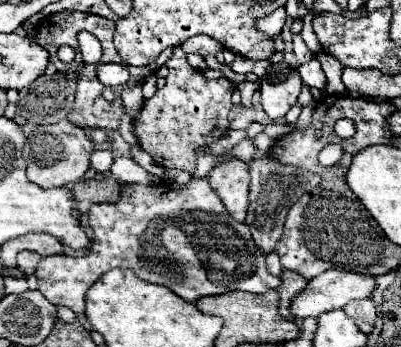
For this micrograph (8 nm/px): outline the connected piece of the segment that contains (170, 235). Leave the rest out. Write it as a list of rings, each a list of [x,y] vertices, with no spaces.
[[[206,178],[192,180],[184,186],[166,180],[166,184],[122,184],[120,198],[116,202],[92,204],[88,210],[88,222],[94,231],[92,248],[86,256],[44,256],[36,270],[38,290],[52,304],[60,304],[70,308],[74,314],[84,314],[86,292],[88,288],[100,280],[112,268],[130,268],[144,282],[160,284],[174,290],[186,302],[196,302],[204,296],[218,296],[232,290],[262,294],[270,288],[280,286],[280,278],[268,274],[266,256],[254,244],[250,226],[242,222],[234,222],[234,218],[226,212],[218,194],[210,188]]]

